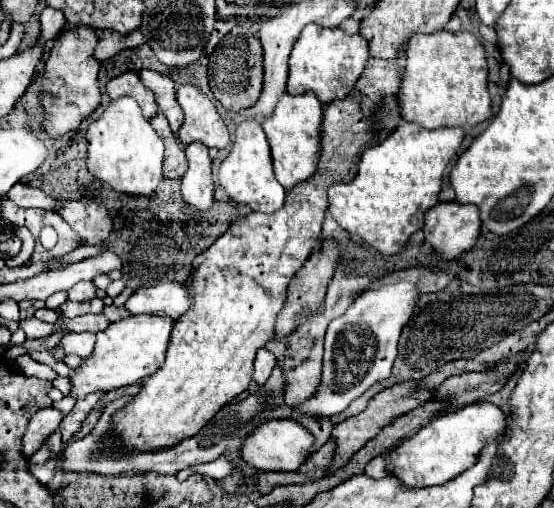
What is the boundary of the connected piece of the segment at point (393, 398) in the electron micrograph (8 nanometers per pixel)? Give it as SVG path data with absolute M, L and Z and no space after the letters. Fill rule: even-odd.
M416 382L396 384L396 386L392 386L392 388L388 388L388 390L380 392L380 394L376 394L376 396L370 400L368 408L366 408L362 414L352 416L352 418L346 418L344 422L336 424L336 426L334 426L334 432L332 432L332 436L336 436L336 440L338 440L336 464L332 464L332 468L328 470L328 474L334 472L334 470L338 470L340 466L344 466L344 464L352 458L352 454L356 454L356 452L358 452L368 440L372 440L384 426L392 424L398 416L402 416L402 414L414 410L416 406L424 404L428 398L432 398L432 392L428 392L428 390L424 390L424 388L416 388Z

